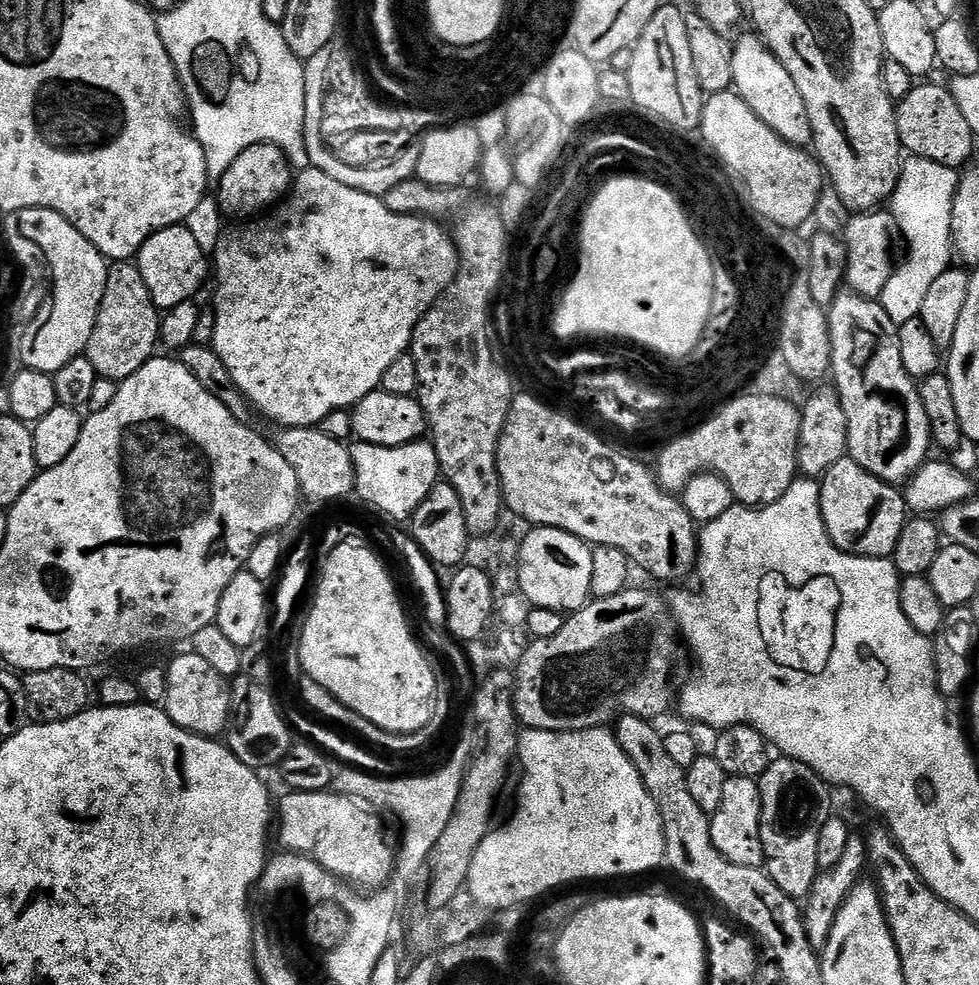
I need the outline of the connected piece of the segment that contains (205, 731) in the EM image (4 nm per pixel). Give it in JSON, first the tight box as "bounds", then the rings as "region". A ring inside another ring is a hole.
{"bounds":[162,650,233,738],"region":[[[184,650],[181,656],[174,657],[166,664],[166,671],[166,698],[162,707],[168,717],[187,732],[209,738],[219,737],[228,727],[228,717],[233,715],[232,689],[226,677],[191,650]]]}

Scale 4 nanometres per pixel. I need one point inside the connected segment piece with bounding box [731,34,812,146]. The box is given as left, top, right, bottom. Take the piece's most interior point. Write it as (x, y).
(763, 83)

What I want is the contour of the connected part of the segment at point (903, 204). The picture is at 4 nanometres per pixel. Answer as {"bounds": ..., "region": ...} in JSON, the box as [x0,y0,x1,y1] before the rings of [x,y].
{"bounds":[879,156,961,326],"region":[[[908,156],[903,161],[900,182],[892,193],[890,211],[908,253],[897,263],[879,299],[886,314],[890,314],[897,326],[919,317],[930,285],[953,263],[950,222],[960,178],[961,173],[957,169],[938,166],[938,162],[930,162],[926,158]]]}

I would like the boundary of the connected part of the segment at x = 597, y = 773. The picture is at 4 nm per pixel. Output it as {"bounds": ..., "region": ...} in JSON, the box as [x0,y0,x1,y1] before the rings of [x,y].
{"bounds":[466,728,664,910],"region":[[[537,728],[524,730],[520,733],[520,747],[518,749],[518,772],[520,768],[520,797],[516,800],[516,813],[509,818],[508,824],[493,827],[488,837],[478,846],[474,854],[474,862],[470,862],[470,874],[466,885],[467,895],[472,895],[471,903],[485,910],[504,908],[512,910],[516,904],[524,904],[551,888],[560,888],[571,880],[596,880],[599,876],[636,876],[639,872],[648,872],[651,868],[664,864],[664,831],[658,814],[658,806],[654,798],[646,790],[642,778],[637,772],[625,770],[620,772],[622,756],[618,742],[614,738],[604,737],[604,728],[591,728],[577,732],[543,732]]]}

